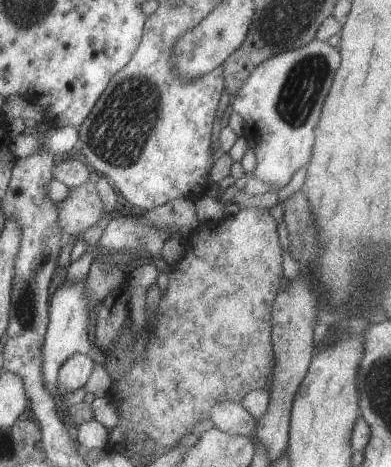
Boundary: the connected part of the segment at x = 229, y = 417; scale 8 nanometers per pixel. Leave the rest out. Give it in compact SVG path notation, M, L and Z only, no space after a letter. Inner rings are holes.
M222 402L211 411L211 420L220 431L233 436L253 438L257 420L250 415L238 402Z

